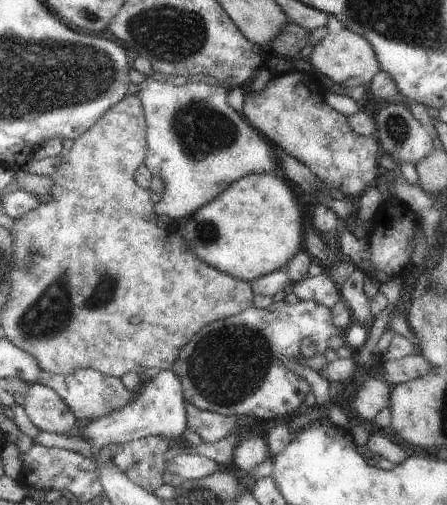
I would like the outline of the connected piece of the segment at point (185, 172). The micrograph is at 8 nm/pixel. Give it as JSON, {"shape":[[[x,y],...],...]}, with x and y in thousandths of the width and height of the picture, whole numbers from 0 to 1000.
{"shape":[[[331,150],[309,168],[306,192],[315,194],[327,244],[329,303],[320,327],[342,350],[365,356],[371,378],[362,394],[342,406],[345,424],[371,426],[385,438],[432,426],[443,414],[477,398],[523,358],[562,345],[617,347],[622,323],[617,295],[600,275],[559,248],[541,222],[526,220],[512,204],[512,180],[470,164],[430,164],[389,170],[347,160]]]}

